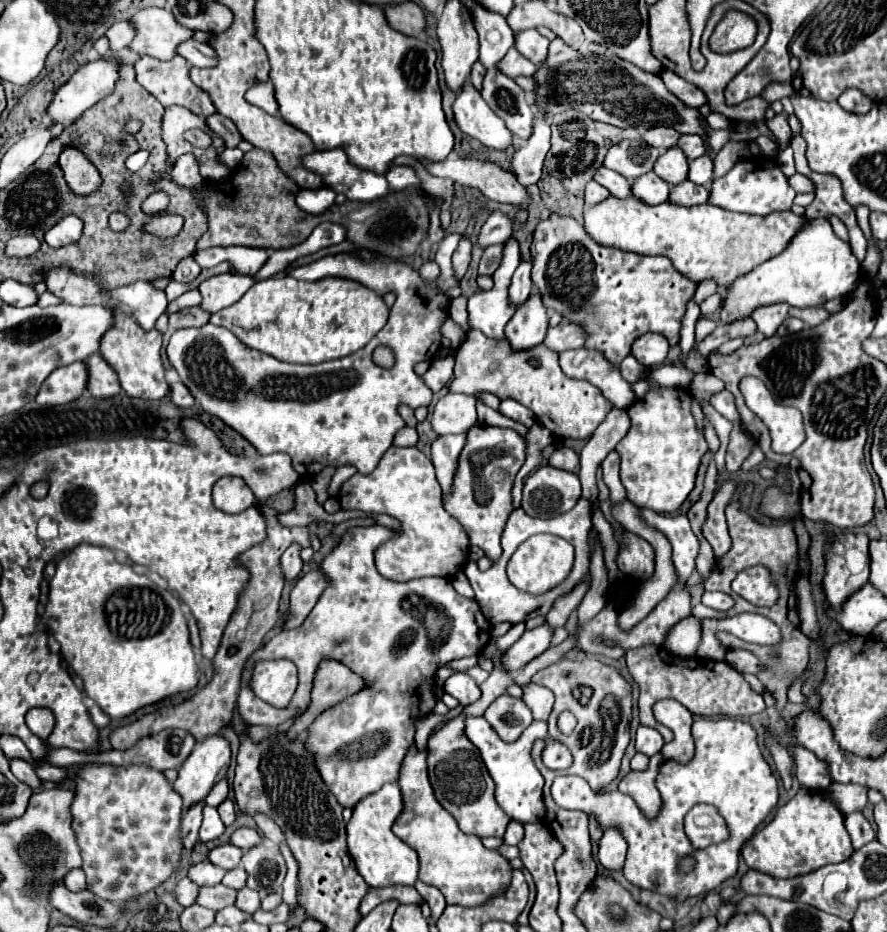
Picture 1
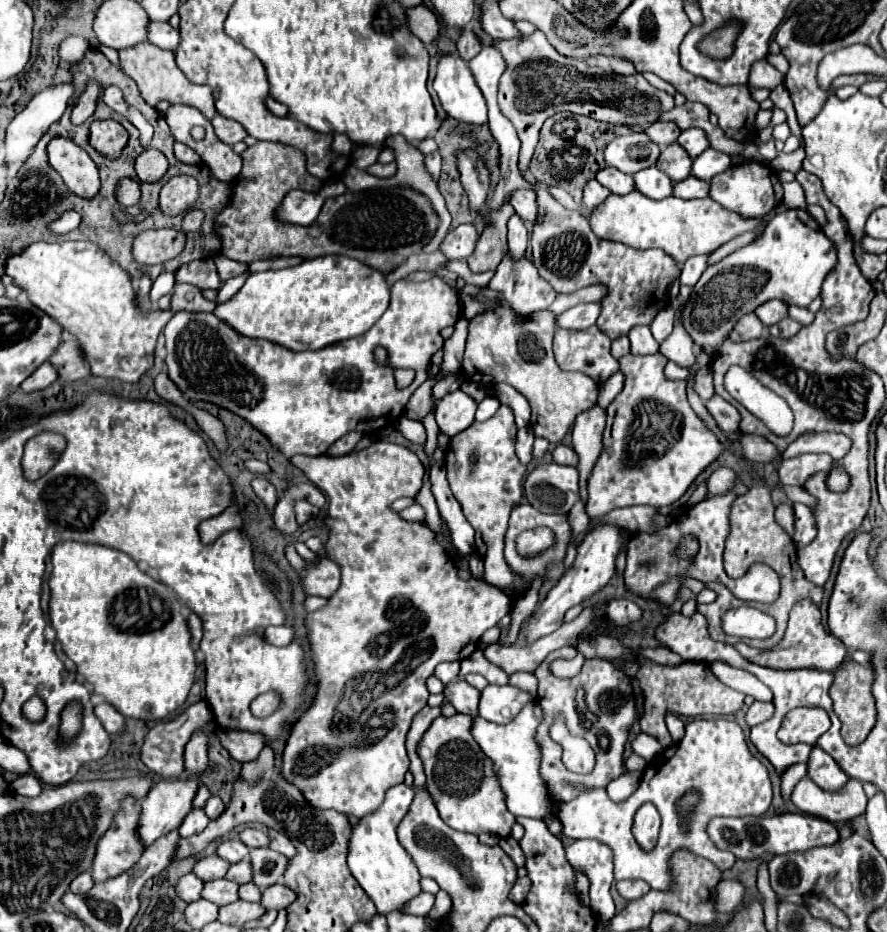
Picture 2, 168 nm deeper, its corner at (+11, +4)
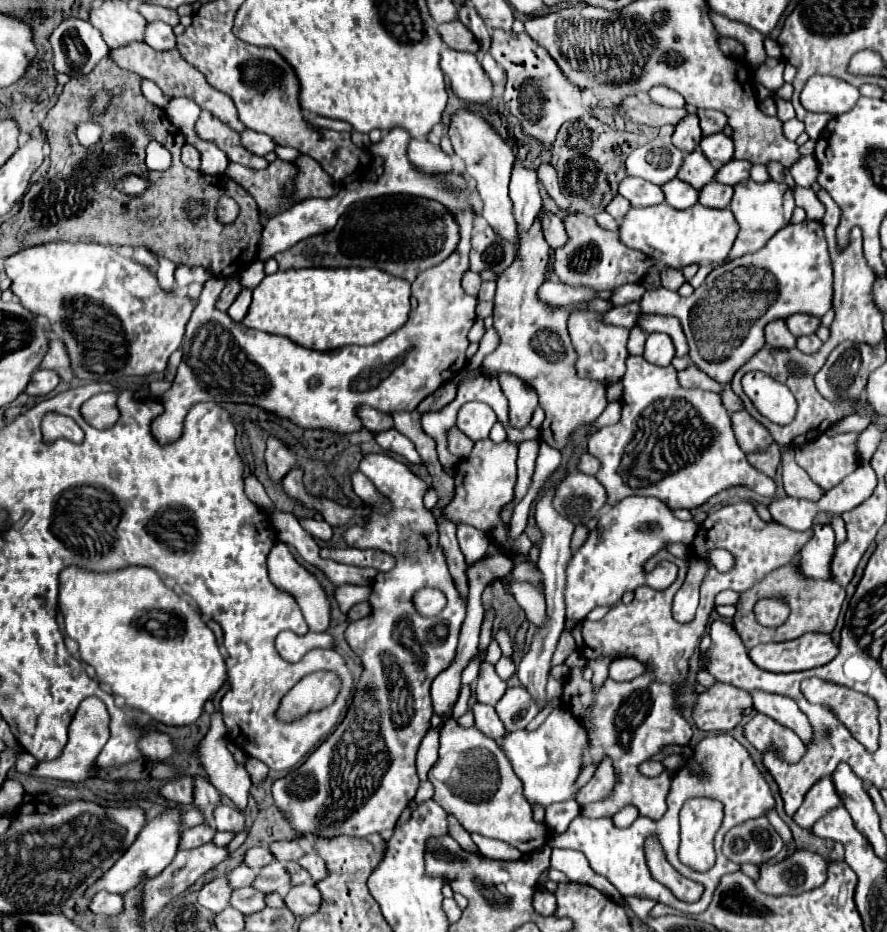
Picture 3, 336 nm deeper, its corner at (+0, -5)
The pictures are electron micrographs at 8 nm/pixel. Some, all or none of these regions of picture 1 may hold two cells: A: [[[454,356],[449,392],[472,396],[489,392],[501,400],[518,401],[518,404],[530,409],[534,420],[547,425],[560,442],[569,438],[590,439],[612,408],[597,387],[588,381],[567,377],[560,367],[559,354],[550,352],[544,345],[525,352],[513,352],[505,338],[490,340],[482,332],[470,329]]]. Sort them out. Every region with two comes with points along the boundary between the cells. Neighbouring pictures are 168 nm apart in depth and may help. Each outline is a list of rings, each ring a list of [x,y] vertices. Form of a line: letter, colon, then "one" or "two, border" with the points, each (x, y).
A: one

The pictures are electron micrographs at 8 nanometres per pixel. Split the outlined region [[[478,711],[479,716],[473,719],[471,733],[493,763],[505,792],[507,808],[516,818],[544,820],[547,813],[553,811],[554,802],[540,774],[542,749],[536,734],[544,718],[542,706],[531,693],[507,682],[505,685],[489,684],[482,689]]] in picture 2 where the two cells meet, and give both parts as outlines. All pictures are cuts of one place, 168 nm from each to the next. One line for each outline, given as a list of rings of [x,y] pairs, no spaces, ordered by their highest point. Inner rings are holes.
[[[509,682],[505,685],[489,684],[481,692],[479,716],[496,724],[510,723],[534,699],[531,693]]]
[[[534,699],[510,723],[496,724],[478,716],[473,719],[471,726],[475,742],[493,763],[495,774],[505,792],[507,808],[516,818],[544,820],[547,813],[553,811],[554,802],[548,795],[547,784],[540,774],[542,749],[536,738],[543,718],[543,708],[537,699]]]

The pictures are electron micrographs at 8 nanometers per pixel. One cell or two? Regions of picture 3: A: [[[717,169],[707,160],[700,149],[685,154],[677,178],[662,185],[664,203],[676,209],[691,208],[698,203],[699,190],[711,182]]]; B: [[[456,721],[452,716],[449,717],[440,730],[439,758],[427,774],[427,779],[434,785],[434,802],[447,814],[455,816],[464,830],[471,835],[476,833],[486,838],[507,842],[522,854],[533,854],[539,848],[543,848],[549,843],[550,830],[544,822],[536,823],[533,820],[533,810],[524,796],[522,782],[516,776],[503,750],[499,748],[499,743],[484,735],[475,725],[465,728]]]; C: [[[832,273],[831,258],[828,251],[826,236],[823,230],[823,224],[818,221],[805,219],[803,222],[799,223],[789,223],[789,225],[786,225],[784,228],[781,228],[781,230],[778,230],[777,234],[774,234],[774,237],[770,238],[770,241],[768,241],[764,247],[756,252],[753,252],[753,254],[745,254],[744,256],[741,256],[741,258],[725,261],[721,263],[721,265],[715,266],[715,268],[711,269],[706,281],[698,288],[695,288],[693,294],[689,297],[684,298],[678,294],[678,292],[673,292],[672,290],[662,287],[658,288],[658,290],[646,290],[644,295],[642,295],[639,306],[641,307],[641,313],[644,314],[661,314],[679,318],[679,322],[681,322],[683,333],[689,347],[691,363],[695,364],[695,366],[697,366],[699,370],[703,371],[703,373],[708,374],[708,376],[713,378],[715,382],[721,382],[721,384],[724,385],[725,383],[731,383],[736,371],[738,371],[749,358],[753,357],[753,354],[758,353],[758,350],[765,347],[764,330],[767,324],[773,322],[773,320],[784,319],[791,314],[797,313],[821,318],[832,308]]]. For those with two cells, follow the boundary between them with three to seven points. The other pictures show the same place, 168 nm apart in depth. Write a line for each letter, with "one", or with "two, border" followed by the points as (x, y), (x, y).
A: two, border (677, 178), (682, 179), (698, 190)
B: one
C: one

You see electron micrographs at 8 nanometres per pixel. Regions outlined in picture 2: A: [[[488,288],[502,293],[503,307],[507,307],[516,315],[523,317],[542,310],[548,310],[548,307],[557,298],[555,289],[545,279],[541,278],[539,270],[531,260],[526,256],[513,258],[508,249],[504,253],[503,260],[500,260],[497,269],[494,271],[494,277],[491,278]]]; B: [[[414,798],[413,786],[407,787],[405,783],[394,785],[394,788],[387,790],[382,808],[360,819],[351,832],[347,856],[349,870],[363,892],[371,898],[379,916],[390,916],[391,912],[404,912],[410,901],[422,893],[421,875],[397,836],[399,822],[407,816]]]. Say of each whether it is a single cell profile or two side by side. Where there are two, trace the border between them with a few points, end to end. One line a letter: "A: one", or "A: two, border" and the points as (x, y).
A: one
B: one

